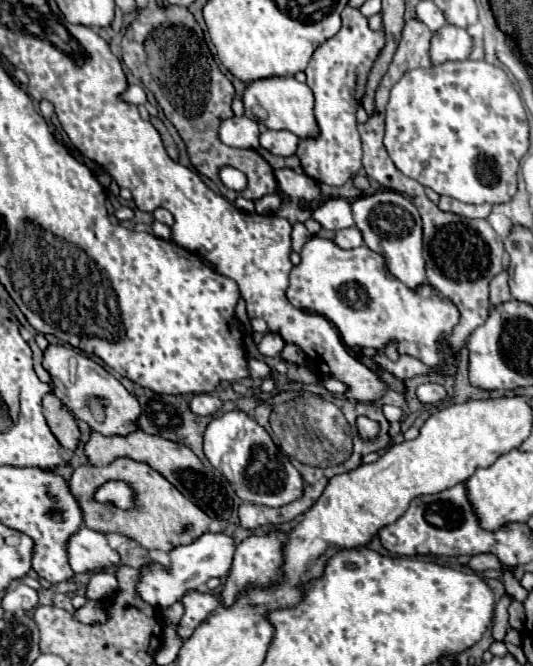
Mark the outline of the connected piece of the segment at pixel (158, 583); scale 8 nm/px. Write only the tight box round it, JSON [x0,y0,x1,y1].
[134,532,236,608]

